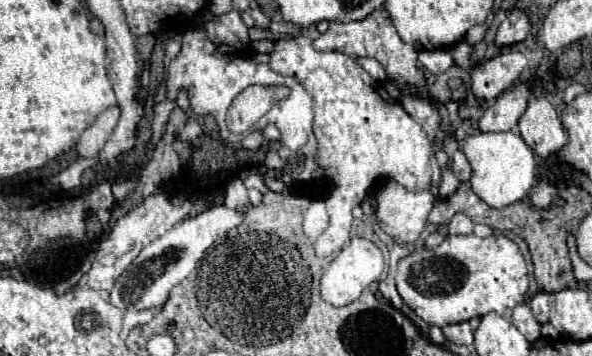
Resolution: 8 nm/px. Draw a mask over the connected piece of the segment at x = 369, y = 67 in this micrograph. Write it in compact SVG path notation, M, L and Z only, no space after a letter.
M362 57L362 59L356 59L356 63L360 63L360 67L364 67L374 79L378 79L378 81L384 81L384 79L386 79L386 73L384 73L382 65L380 65L376 59Z

